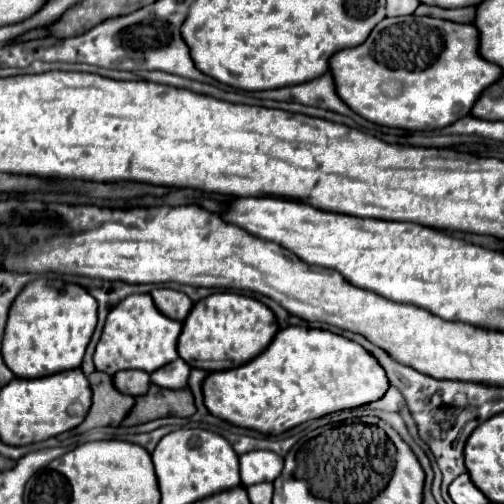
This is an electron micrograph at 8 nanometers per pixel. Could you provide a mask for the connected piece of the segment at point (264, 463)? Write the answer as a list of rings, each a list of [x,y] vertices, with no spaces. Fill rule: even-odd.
[[[252,450],[240,456],[240,480],[244,486],[258,484],[262,480],[250,478],[278,478],[282,472],[282,456],[270,450]]]

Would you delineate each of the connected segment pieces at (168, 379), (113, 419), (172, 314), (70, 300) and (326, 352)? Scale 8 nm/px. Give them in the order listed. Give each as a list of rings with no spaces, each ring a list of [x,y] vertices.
[[[174,360],[172,364],[166,364],[164,368],[158,368],[156,372],[150,374],[150,380],[156,384],[156,386],[162,386],[162,388],[172,388],[172,390],[178,390],[178,388],[184,388],[186,386],[186,380],[188,380],[188,374],[190,374],[190,366],[184,362],[184,360]]]
[[[92,372],[88,376],[92,388],[92,408],[76,432],[86,432],[96,426],[118,426],[128,410],[134,406],[134,398],[120,394],[112,386],[112,378],[104,372]]]
[[[156,288],[150,292],[150,296],[156,302],[156,308],[166,314],[172,320],[184,320],[192,308],[192,300],[178,290],[170,290],[170,288]]]
[[[34,280],[8,312],[2,356],[16,378],[38,378],[78,368],[96,328],[96,300],[86,288],[62,280]]]
[[[288,326],[256,360],[228,372],[210,372],[202,392],[210,414],[262,434],[282,434],[306,420],[374,402],[388,386],[386,372],[360,344],[328,330]]]

